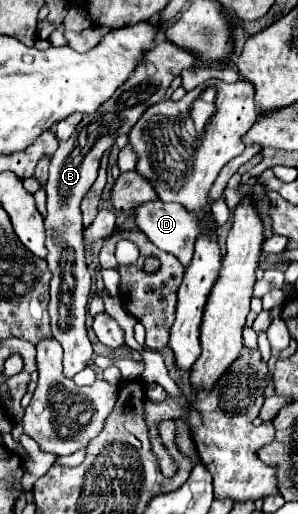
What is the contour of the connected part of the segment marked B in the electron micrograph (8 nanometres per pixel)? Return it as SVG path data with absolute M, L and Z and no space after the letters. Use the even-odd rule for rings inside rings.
M165 37L145 53L143 61L137 65L133 75L115 91L115 95L101 105L99 113L85 115L83 121L75 127L67 141L59 141L57 153L51 157L49 179L45 183L47 191L47 217L45 217L45 233L47 233L47 265L53 273L51 279L51 299L49 299L49 315L51 315L51 331L53 337L63 347L63 373L65 377L75 377L81 369L85 369L91 361L93 349L87 337L85 315L87 301L91 291L91 275L85 263L85 245L83 245L83 223L81 223L81 201L97 179L99 159L119 135L127 135L129 129L137 123L143 111L165 99L165 91L171 85L173 77L185 69L197 67L199 57L191 51L169 43Z

